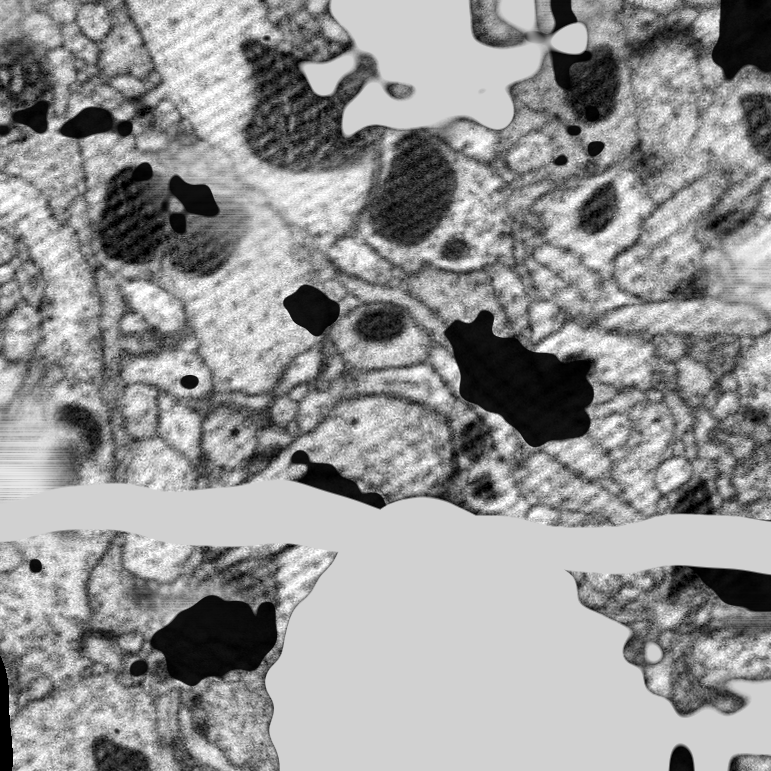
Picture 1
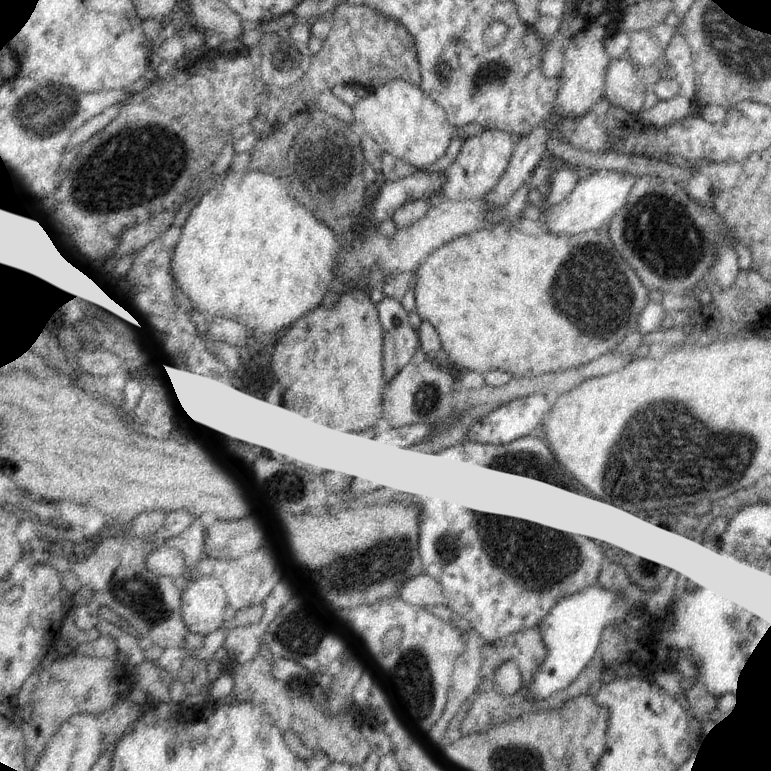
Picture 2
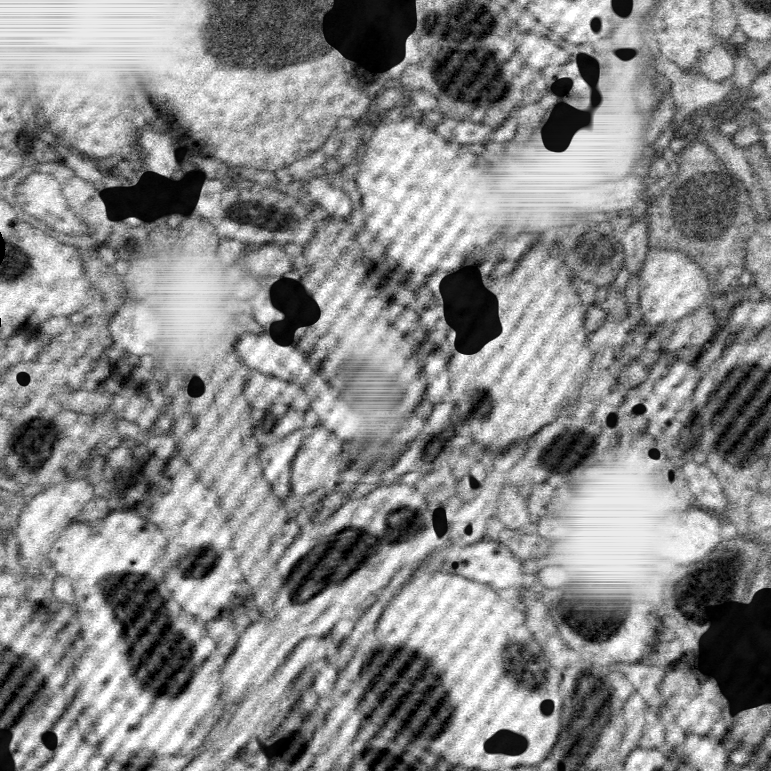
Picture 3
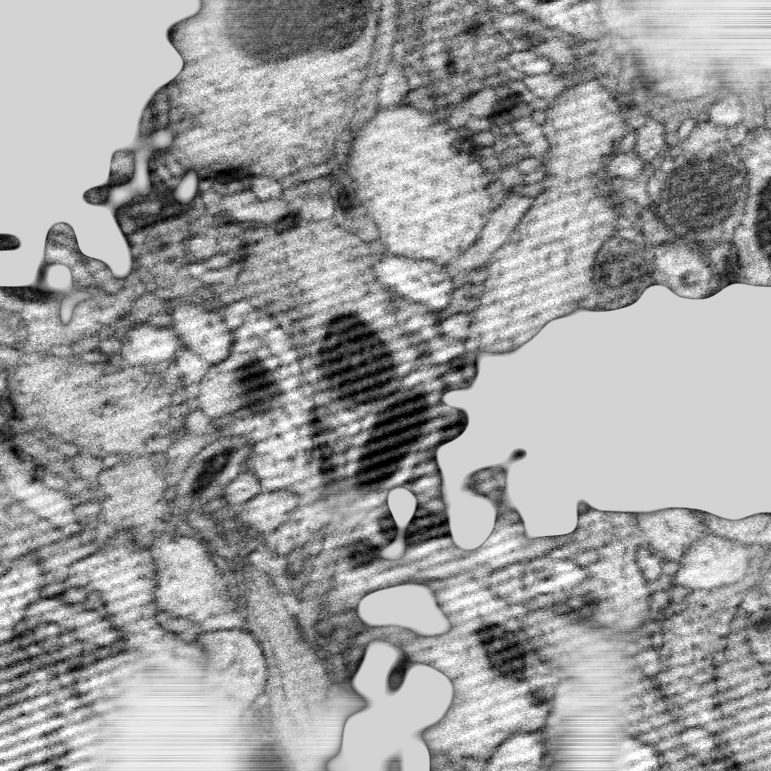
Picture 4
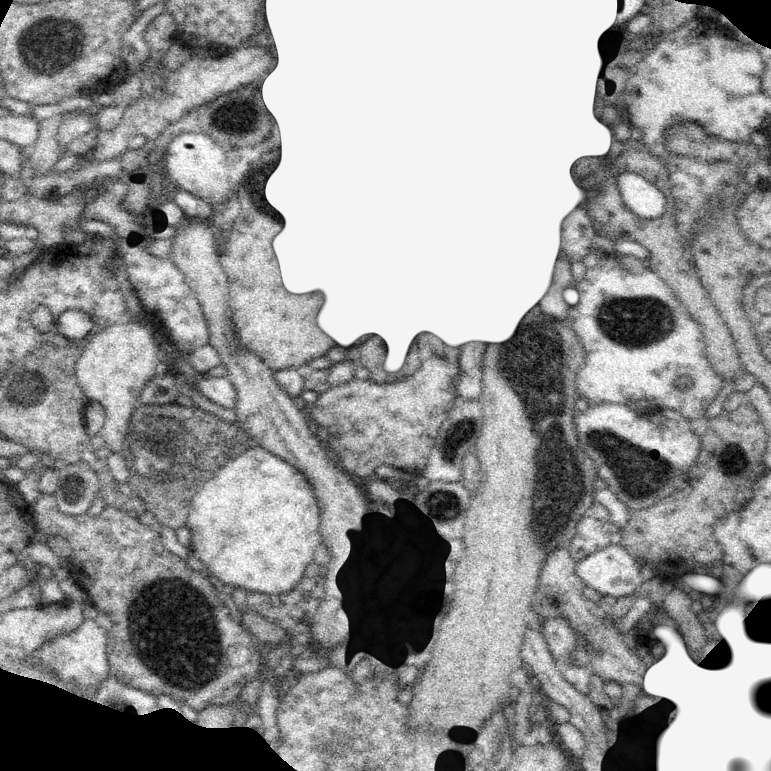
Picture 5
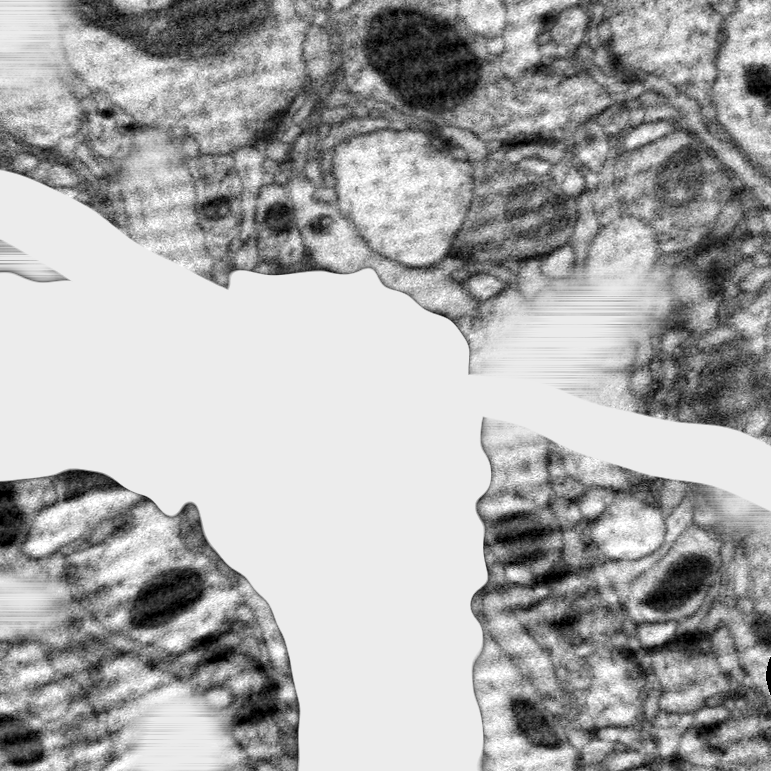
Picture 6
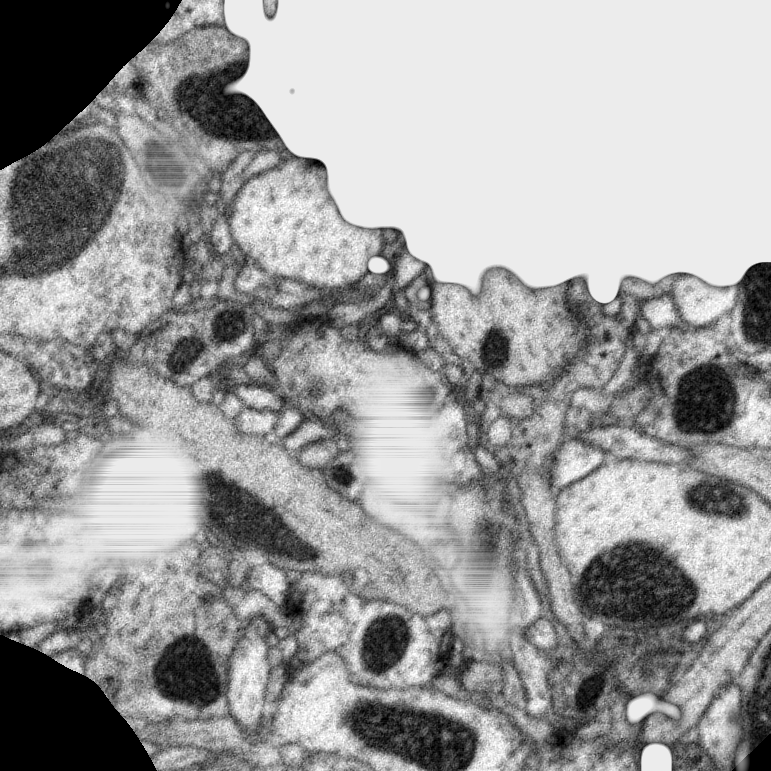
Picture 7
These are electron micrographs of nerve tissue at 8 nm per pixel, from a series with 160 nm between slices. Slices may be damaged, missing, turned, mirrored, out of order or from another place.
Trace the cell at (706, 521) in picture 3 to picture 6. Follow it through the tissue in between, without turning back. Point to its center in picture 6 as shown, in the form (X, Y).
(630, 530)

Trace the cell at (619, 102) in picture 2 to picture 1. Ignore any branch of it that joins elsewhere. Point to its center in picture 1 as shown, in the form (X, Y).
(20, 331)

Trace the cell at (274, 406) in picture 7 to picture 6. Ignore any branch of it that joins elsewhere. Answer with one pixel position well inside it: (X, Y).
(244, 264)

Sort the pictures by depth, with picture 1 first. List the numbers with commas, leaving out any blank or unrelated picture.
1, 2, 5, 6, 7, 3, 4

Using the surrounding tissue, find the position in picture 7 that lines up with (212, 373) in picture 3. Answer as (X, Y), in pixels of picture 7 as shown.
(268, 498)

